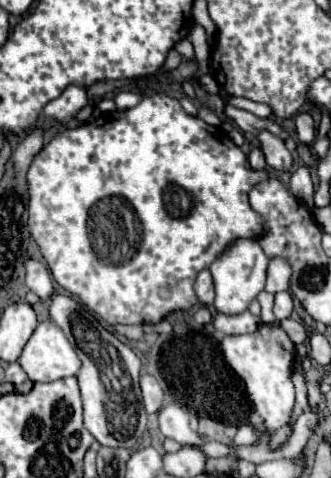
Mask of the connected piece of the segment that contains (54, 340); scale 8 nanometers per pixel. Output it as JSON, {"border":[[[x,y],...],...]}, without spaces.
{"border":[[[43,321],[27,341],[19,365],[31,381],[57,381],[75,375],[81,361],[63,331],[53,321]]]}

